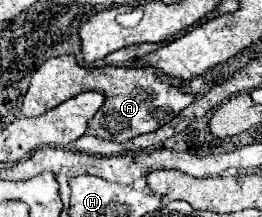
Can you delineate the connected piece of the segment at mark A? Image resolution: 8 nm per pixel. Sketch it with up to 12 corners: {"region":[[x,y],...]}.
{"region":[[48,58],[22,114],[40,116],[84,90],[106,104],[90,134],[126,142],[190,102],[152,66],[82,66]]}

